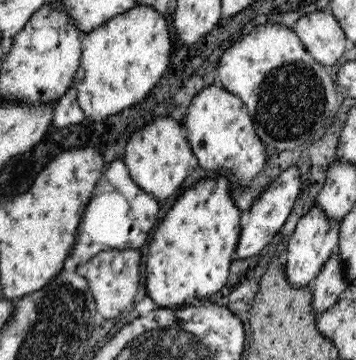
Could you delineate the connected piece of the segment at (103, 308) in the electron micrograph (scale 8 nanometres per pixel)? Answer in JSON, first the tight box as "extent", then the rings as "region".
{"extent":[84,249,142,320],"region":[[[114,249],[102,251],[85,263],[84,279],[89,284],[90,293],[95,301],[96,312],[102,314],[106,320],[116,318],[126,306],[133,303],[139,288],[140,262],[142,262],[142,254],[138,249]]]}

